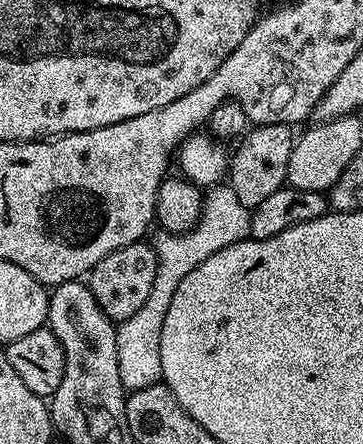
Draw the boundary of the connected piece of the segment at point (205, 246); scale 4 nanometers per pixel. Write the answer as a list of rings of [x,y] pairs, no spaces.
[[[220,184],[205,195],[202,215],[193,230],[186,234],[162,232],[158,239],[153,239],[158,267],[152,292],[148,292],[148,300],[144,300],[144,305],[137,310],[136,316],[128,316],[128,320],[119,322],[116,326],[116,360],[123,390],[139,390],[162,382],[160,332],[164,332],[164,316],[168,316],[168,304],[172,304],[172,296],[180,280],[184,280],[184,276],[188,276],[192,268],[204,264],[208,256],[216,256],[220,248],[246,241],[250,237],[250,215],[247,203],[236,200],[236,192],[232,192],[230,185]]]

